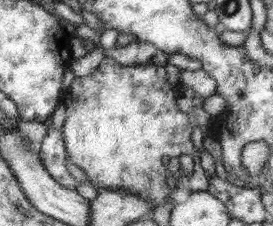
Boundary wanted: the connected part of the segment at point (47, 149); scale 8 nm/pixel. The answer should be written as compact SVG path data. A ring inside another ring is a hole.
M50 126L41 140L39 156L42 157L43 164L50 171L51 176L59 184L66 186L68 189L77 190L77 180L69 174L67 170L67 155L65 154L65 145L61 136L62 129Z

